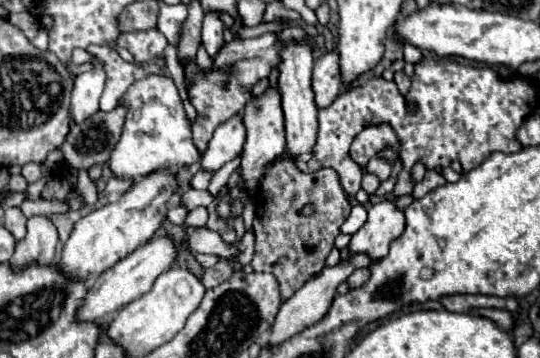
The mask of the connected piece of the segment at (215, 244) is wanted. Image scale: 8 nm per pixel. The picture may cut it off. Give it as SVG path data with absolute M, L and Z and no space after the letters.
M193 227L189 231L191 239L191 249L197 251L197 253L211 253L215 257L219 257L219 261L227 261L227 259L235 259L235 245L233 243L227 243L221 239L221 235L217 231L211 231L211 229L205 229L205 227Z

